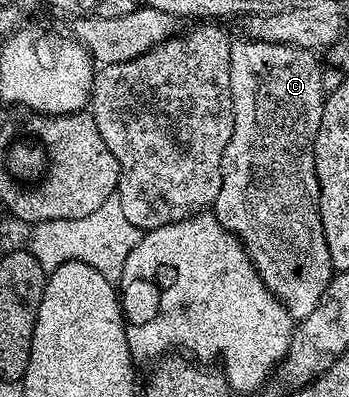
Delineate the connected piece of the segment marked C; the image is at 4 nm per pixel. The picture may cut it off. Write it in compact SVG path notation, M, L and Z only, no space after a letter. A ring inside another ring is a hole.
M247 40L249 42L232 41L231 44L231 67L229 68L229 84L233 92L233 136L229 140L229 144L223 153L223 167L221 168L221 192L217 196L213 207L215 213L214 221L218 223L224 231L228 230L231 234L239 237L238 245L245 251L246 257L255 265L254 273L265 285L267 291L280 302L286 310L291 314L292 319L302 320L309 316L309 312L313 312L313 308L319 306L321 296L325 292L325 288L331 283L333 277L333 267L331 257L329 256L329 244L325 240L325 232L323 231L323 220L319 211L319 181L317 180L317 168L315 167L315 141L317 140L317 132L319 125L323 119L323 99L325 97L325 89L323 90L323 66L319 63L320 55L314 50L303 50L299 46L286 46L284 42L263 42L260 40ZM231 178L289 178L283 184L277 184L277 202L275 196L271 194L271 206L277 204L277 210L249 210L249 206L257 206L259 202L247 204L243 206L243 210L237 210L239 206L233 204L233 200L249 200L249 196L245 196L245 192L249 190L241 190L239 186L233 186Z

